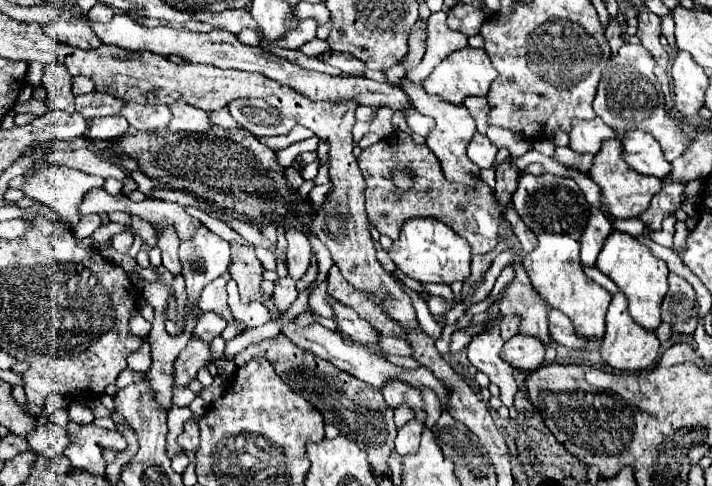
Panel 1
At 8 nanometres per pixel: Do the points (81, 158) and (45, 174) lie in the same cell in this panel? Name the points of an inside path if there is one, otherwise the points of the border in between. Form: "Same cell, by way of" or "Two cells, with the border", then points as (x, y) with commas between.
Two cells, with the border (46, 153), (43, 158), (45, 164), (65, 165), (66, 167), (79, 169), (84, 173), (99, 175), (105, 180)

